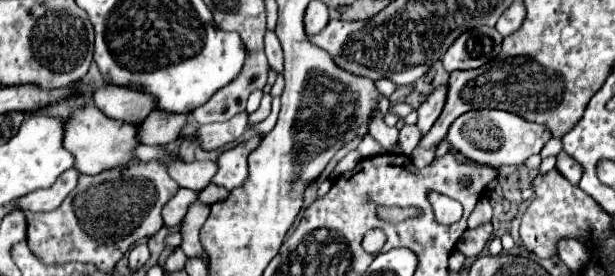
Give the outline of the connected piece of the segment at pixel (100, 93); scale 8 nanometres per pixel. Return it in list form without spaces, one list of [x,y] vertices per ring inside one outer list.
[[[114,83],[98,87],[92,97],[106,117],[126,123],[142,123],[156,109],[156,99],[150,93]]]

